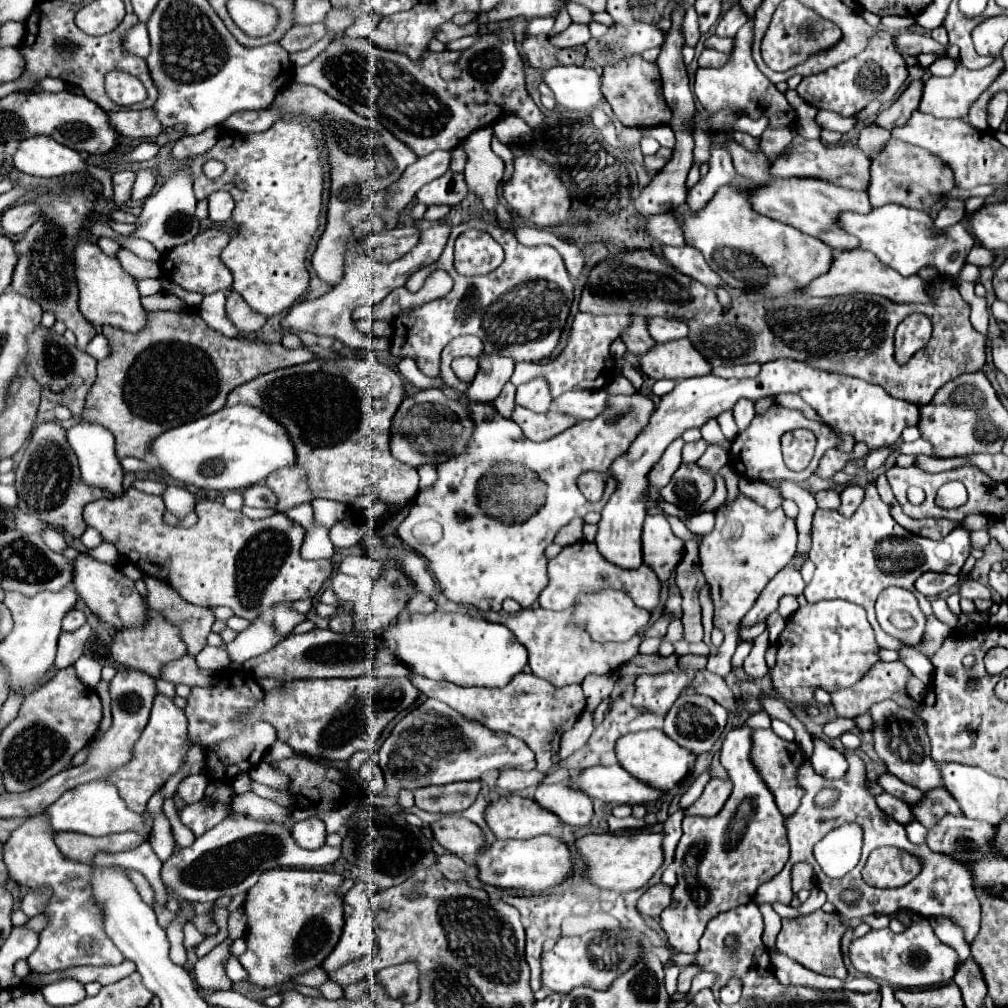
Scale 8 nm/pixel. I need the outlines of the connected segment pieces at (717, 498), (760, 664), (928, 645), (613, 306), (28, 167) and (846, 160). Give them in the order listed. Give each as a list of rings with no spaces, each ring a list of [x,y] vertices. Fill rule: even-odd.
[[[717,479],[717,481],[715,481],[715,493],[713,493],[713,497],[711,497],[707,503],[703,503],[703,505],[699,507],[699,511],[715,511],[717,507],[721,507],[721,505],[725,503],[725,499],[727,499],[725,481],[723,481],[723,479]]]
[[[767,631],[753,641],[753,649],[751,649],[749,657],[747,657],[745,663],[743,663],[743,669],[745,669],[747,675],[759,679],[759,677],[763,677],[763,675],[769,673],[769,667],[767,667],[767,663],[765,663],[765,653],[768,643]]]
[[[917,595],[917,597],[919,597],[919,607],[921,607],[923,615],[927,617],[927,625],[925,625],[923,641],[921,641],[919,645],[915,645],[915,649],[917,649],[921,655],[931,657],[931,655],[941,647],[941,641],[943,641],[945,637],[949,637],[949,633],[955,631],[955,627],[941,623],[941,621],[933,615],[933,609],[931,609],[929,601],[927,601],[923,595]]]
[[[633,251],[621,257],[621,265],[609,259],[599,263],[587,281],[583,291],[579,311],[593,313],[593,315],[609,315],[609,313],[629,313],[629,315],[645,315],[645,317],[677,317],[683,319],[691,333],[689,339],[693,341],[695,349],[701,351],[713,367],[717,365],[733,365],[733,363],[767,363],[779,357],[789,357],[797,361],[813,359],[815,369],[845,373],[851,377],[865,379],[869,383],[877,383],[887,389],[897,399],[907,399],[915,405],[925,405],[933,399],[937,389],[955,377],[971,371],[979,371],[985,365],[985,345],[987,337],[975,331],[969,321],[969,305],[961,299],[959,291],[953,287],[951,279],[935,279],[931,283],[935,305],[897,305],[877,295],[839,295],[839,297],[805,297],[805,295],[791,295],[781,299],[763,299],[759,295],[739,295],[731,301],[729,309],[723,311],[721,303],[713,289],[677,273],[671,265],[663,263],[651,251]],[[911,313],[923,313],[933,323],[931,341],[917,351],[905,365],[895,361],[893,351],[893,333],[895,327]]]
[[[43,135],[21,141],[13,155],[13,163],[21,173],[35,177],[61,177],[85,169],[85,161],[79,153]]]
[[[807,141],[805,145],[793,147],[789,153],[791,155],[785,155],[773,161],[773,167],[771,167],[773,177],[783,177],[783,179],[817,177],[851,191],[865,191],[869,185],[869,157],[857,145],[849,143],[849,145],[827,147],[821,141]]]

